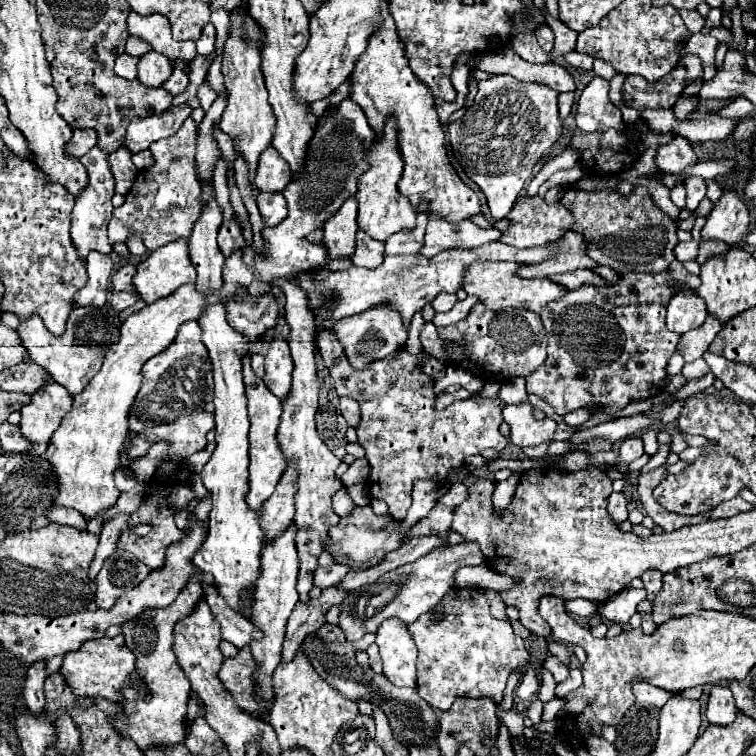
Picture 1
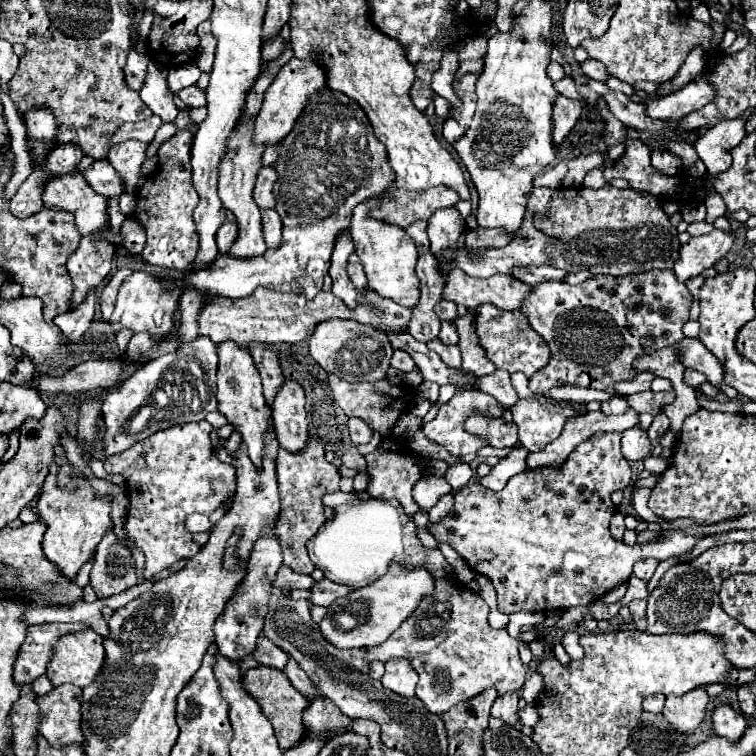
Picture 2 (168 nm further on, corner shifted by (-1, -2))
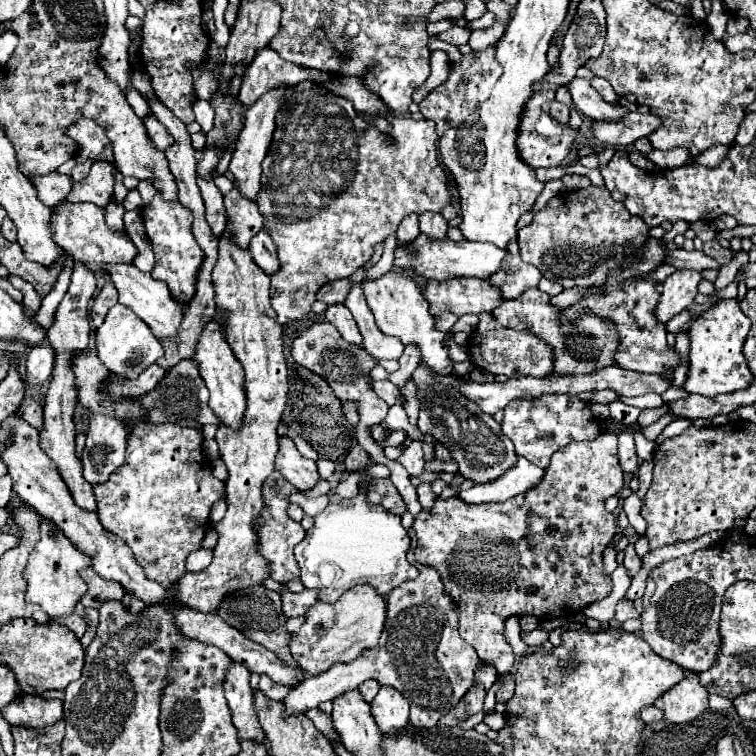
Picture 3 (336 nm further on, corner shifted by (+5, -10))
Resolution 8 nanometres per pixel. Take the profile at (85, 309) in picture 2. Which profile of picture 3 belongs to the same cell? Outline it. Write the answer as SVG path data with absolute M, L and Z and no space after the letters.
M34 346L26 358L26 370L22 376L24 384L42 384L50 378L54 368L54 350L50 346Z

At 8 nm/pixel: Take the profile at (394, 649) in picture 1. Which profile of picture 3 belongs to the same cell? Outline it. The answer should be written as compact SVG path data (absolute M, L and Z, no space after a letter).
M382 686L370 702L378 730L388 736L392 732L406 732L408 728L408 702L390 686Z

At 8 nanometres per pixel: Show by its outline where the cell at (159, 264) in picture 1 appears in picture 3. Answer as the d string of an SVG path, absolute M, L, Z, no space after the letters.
M116 304L106 316L104 324L96 328L96 352L112 374L126 378L126 380L138 378L142 370L146 370L150 364L154 364L164 354L160 340L154 338L146 322L142 322L132 310L126 310L126 306L122 304Z

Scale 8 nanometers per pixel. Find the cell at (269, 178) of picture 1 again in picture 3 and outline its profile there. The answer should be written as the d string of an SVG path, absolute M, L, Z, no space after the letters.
M232 188L224 196L224 208L226 208L226 216L228 216L230 240L238 248L246 250L250 238L262 230L264 218L258 212L258 206L254 202L246 202L246 198L242 198L238 194L238 190Z

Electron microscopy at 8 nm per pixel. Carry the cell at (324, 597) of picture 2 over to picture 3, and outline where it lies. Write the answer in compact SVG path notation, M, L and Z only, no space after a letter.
M302 590L298 594L284 592L282 594L282 612L286 618L302 616L306 612L306 608L310 608L314 602L318 602L318 594L314 594L314 590Z

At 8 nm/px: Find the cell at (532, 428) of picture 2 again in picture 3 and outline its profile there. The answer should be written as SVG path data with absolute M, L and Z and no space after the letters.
M560 394L550 398L538 398L538 400L518 400L510 402L510 406L504 408L504 420L502 420L502 432L514 442L516 454L524 456L532 464L546 470L550 456L570 444L572 440L594 440L602 432L602 422L592 414L590 406L582 402L578 396L572 394Z

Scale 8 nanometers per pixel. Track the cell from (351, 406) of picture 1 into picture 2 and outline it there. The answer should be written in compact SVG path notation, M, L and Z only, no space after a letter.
M348 418L348 430L354 444L366 444L372 438L372 430L362 418Z

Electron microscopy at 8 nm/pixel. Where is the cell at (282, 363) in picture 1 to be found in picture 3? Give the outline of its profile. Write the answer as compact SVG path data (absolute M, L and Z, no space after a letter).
M280 438L280 450L276 456L276 470L300 492L312 490L320 476L314 460L306 460L290 438Z

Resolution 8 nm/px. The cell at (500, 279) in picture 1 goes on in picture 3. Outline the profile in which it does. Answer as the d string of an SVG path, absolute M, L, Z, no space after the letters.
M450 278L444 282L426 282L422 296L430 304L430 314L440 316L442 312L482 314L494 310L502 302L500 290L480 278Z

